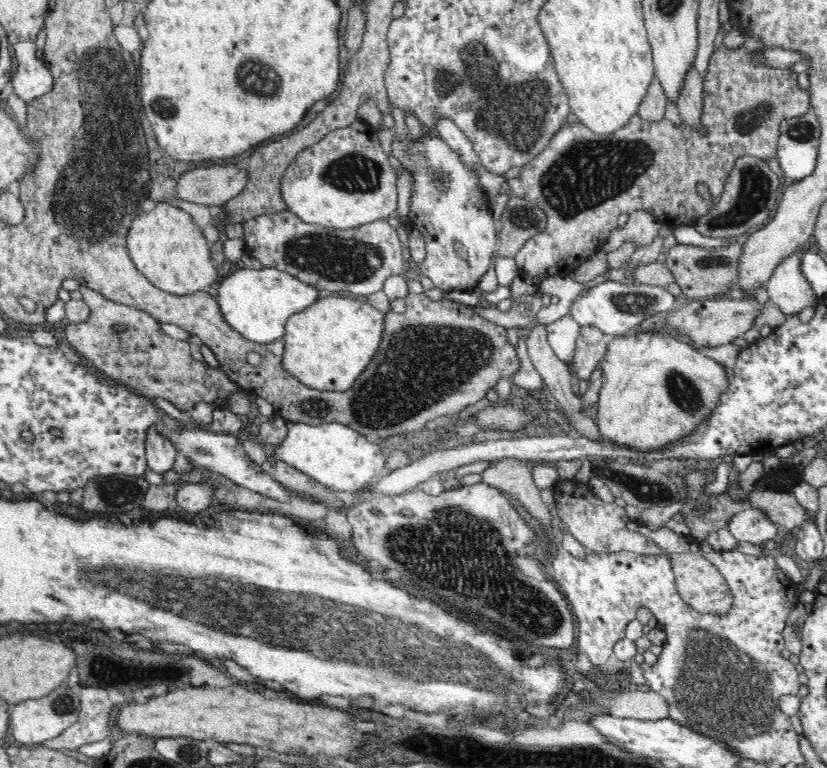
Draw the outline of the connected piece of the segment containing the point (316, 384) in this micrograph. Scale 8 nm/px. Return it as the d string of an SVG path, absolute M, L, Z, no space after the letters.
M334 296L320 300L308 310L288 318L282 366L294 378L316 390L348 392L384 350L384 318L386 312L372 308L366 300L346 300Z

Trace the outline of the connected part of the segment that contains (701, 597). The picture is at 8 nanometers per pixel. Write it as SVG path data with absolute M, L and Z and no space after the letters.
M690 550L686 554L674 552L670 556L672 556L672 568L676 574L676 582L678 582L678 592L684 602L688 602L694 610L700 610L702 614L710 614L710 616L724 616L730 612L732 602L734 602L732 588L728 586L720 570L714 564L706 562L700 550Z

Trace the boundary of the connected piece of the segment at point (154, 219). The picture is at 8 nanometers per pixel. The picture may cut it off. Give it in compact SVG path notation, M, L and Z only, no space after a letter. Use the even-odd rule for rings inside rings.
M158 204L154 212L144 214L140 212L138 220L136 220L136 230L130 232L128 230L128 238L126 238L126 246L128 246L128 254L134 262L134 266L144 274L144 278L148 278L148 282L152 286L156 286L158 290L172 294L172 296L196 296L198 292L208 292L210 288L220 284L220 272L216 268L216 262L212 260L212 248L208 246L206 238L204 238L204 230L192 220L190 214L186 214L180 208L172 208L172 204Z

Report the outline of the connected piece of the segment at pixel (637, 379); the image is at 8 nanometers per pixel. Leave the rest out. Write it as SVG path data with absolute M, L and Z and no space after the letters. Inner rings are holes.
M660 328L654 332L634 332L626 338L610 340L608 352L602 362L602 390L600 390L600 410L598 410L598 430L604 440L616 442L620 446L634 448L638 452L656 452L670 442L682 440L706 422L722 394L730 386L728 370L716 360L704 356L696 346L678 340L676 336L664 334Z

